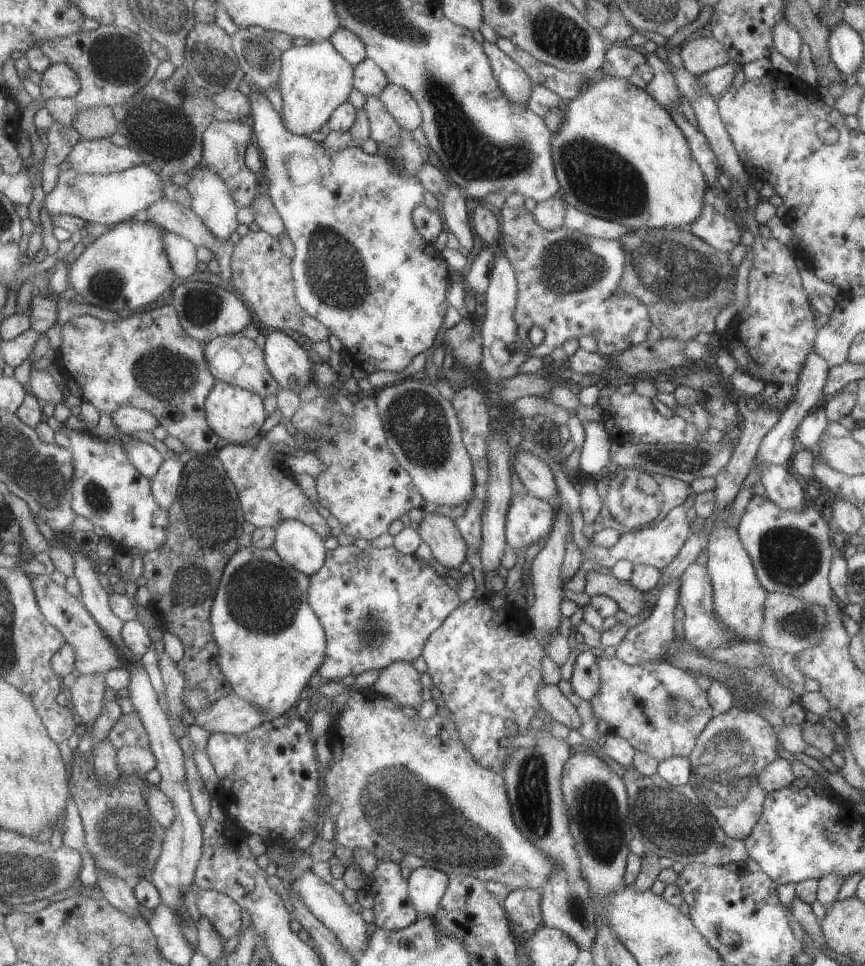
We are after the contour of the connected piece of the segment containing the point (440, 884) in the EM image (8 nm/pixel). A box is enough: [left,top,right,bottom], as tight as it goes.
[407,867,450,918]

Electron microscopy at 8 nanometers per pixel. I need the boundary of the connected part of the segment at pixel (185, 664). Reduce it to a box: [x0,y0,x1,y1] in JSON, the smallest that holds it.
[143,448,246,703]

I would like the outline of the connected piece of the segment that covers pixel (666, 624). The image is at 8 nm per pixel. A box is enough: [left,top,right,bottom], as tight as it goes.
[614,579,679,665]

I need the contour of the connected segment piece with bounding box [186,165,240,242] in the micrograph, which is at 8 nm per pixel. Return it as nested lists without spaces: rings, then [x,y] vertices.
[[[202,165],[193,170],[186,192],[192,195],[192,210],[206,228],[222,242],[226,242],[240,226],[235,203],[227,184],[217,174]]]

